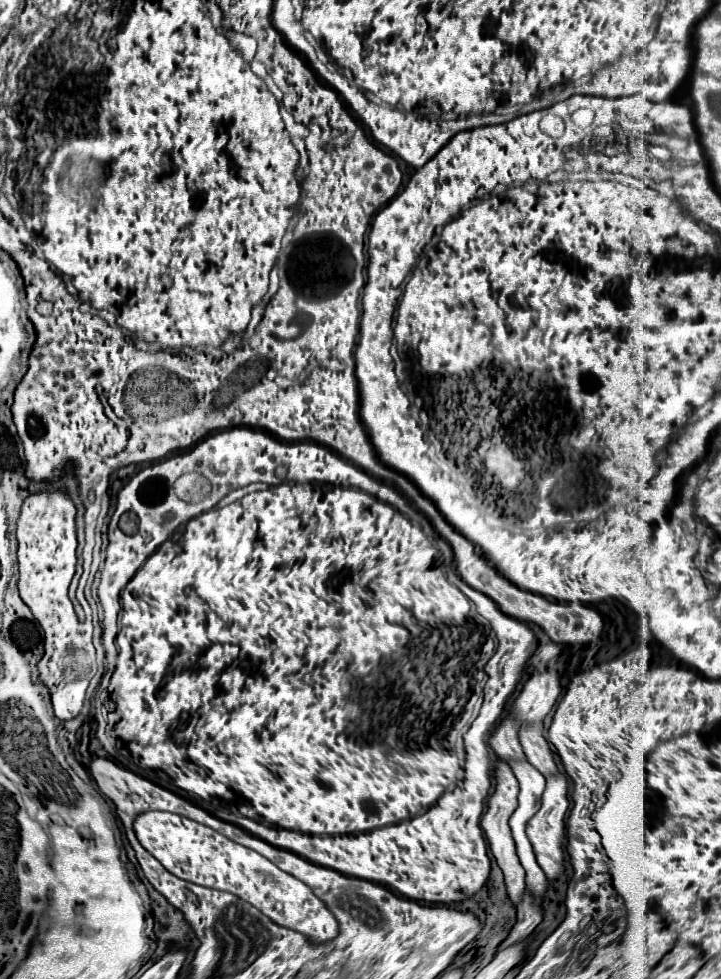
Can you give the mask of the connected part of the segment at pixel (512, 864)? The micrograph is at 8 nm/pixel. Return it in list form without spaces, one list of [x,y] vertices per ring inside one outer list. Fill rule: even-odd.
[[[502,759],[496,761],[496,767],[494,767],[494,793],[486,799],[486,809],[484,809],[484,815],[480,817],[480,827],[484,831],[484,837],[490,845],[490,851],[492,855],[496,857],[496,863],[498,867],[502,869],[504,873],[504,879],[506,879],[506,887],[508,887],[508,897],[512,899],[512,903],[518,903],[518,895],[522,895],[526,883],[524,883],[524,869],[516,857],[516,851],[514,851],[514,841],[512,841],[512,835],[510,835],[510,827],[508,827],[508,817],[510,817],[510,811],[514,811],[516,807],[516,795],[518,795],[518,781],[514,779],[514,773],[510,771],[510,765],[504,763]]]

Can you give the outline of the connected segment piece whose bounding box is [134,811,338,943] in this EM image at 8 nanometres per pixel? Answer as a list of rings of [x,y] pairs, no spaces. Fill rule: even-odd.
[[[148,811],[142,813],[134,825],[136,837],[142,847],[150,851],[176,877],[190,883],[194,881],[196,885],[230,891],[266,913],[274,923],[300,931],[314,943],[324,943],[338,935],[338,923],[334,915],[324,907],[324,903],[316,899],[302,881],[280,871],[274,863],[270,863],[256,851],[246,849],[212,831],[210,827],[176,813]]]

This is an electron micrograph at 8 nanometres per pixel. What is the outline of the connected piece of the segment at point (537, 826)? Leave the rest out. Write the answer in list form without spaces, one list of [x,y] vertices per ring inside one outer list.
[[[562,773],[546,775],[546,789],[542,793],[540,809],[526,823],[526,837],[534,849],[538,865],[544,869],[548,879],[556,879],[562,873],[564,861],[564,815],[568,811],[568,783]]]

